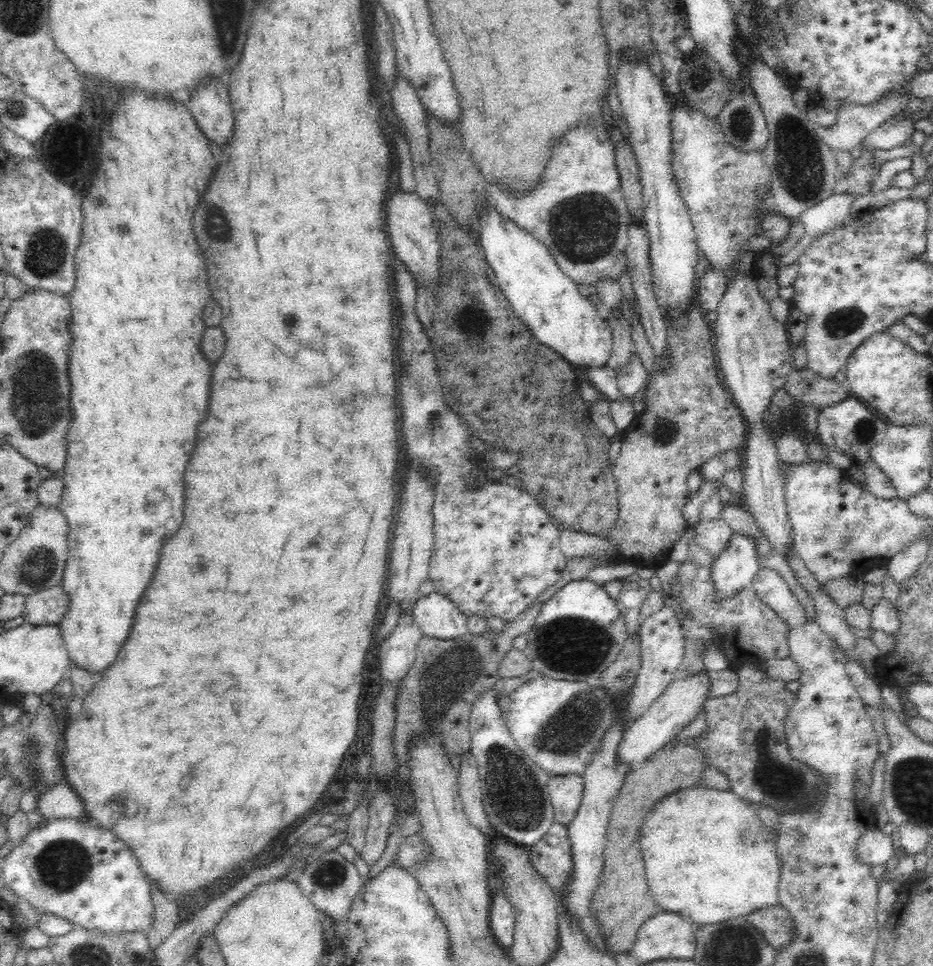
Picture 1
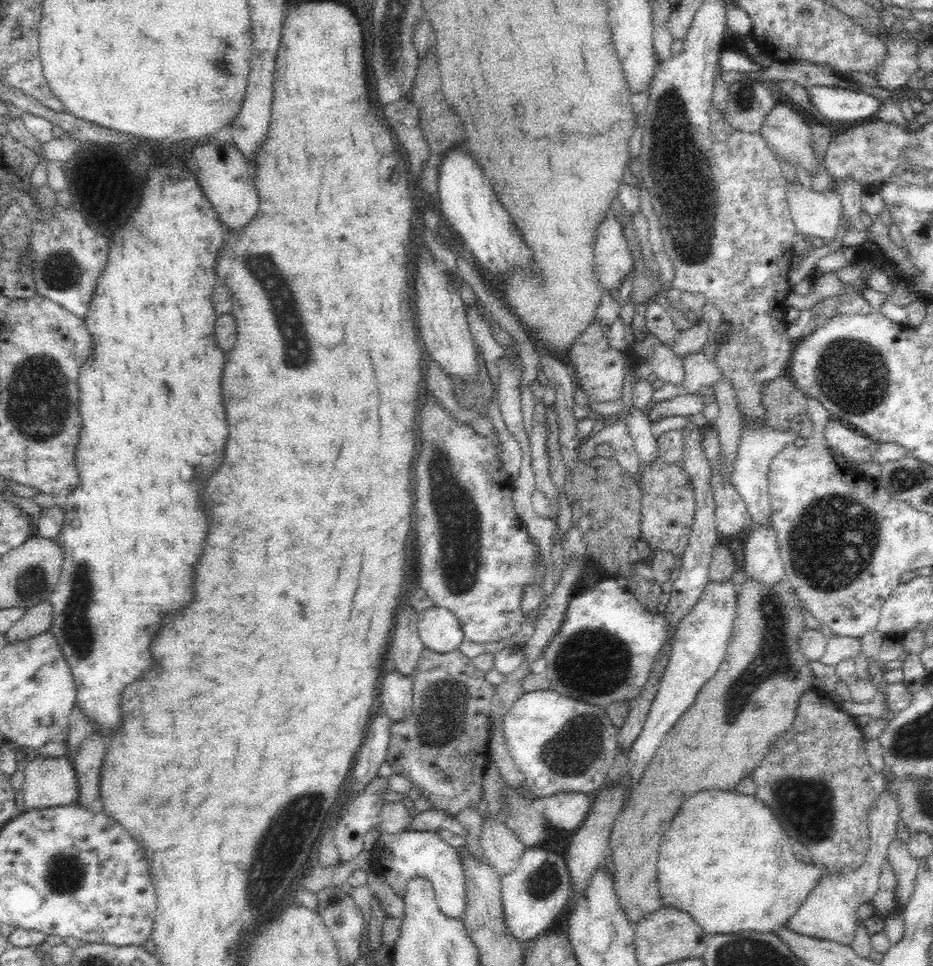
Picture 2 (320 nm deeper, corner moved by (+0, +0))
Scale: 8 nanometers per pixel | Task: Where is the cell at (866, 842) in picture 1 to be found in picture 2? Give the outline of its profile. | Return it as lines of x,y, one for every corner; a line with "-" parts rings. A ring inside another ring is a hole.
720,790
698,792
682,804
660,844
657,879
662,902
666,907
690,912
707,935
775,932
796,914
821,876
827,874
821,866
799,861
794,854
794,841
770,807
754,796

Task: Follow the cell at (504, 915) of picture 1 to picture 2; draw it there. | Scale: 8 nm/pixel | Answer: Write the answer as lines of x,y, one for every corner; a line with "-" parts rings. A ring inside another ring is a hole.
541,846
526,847
516,868
501,876
501,895
505,923
519,942
535,939
562,919
571,896
571,874
565,856
560,856

